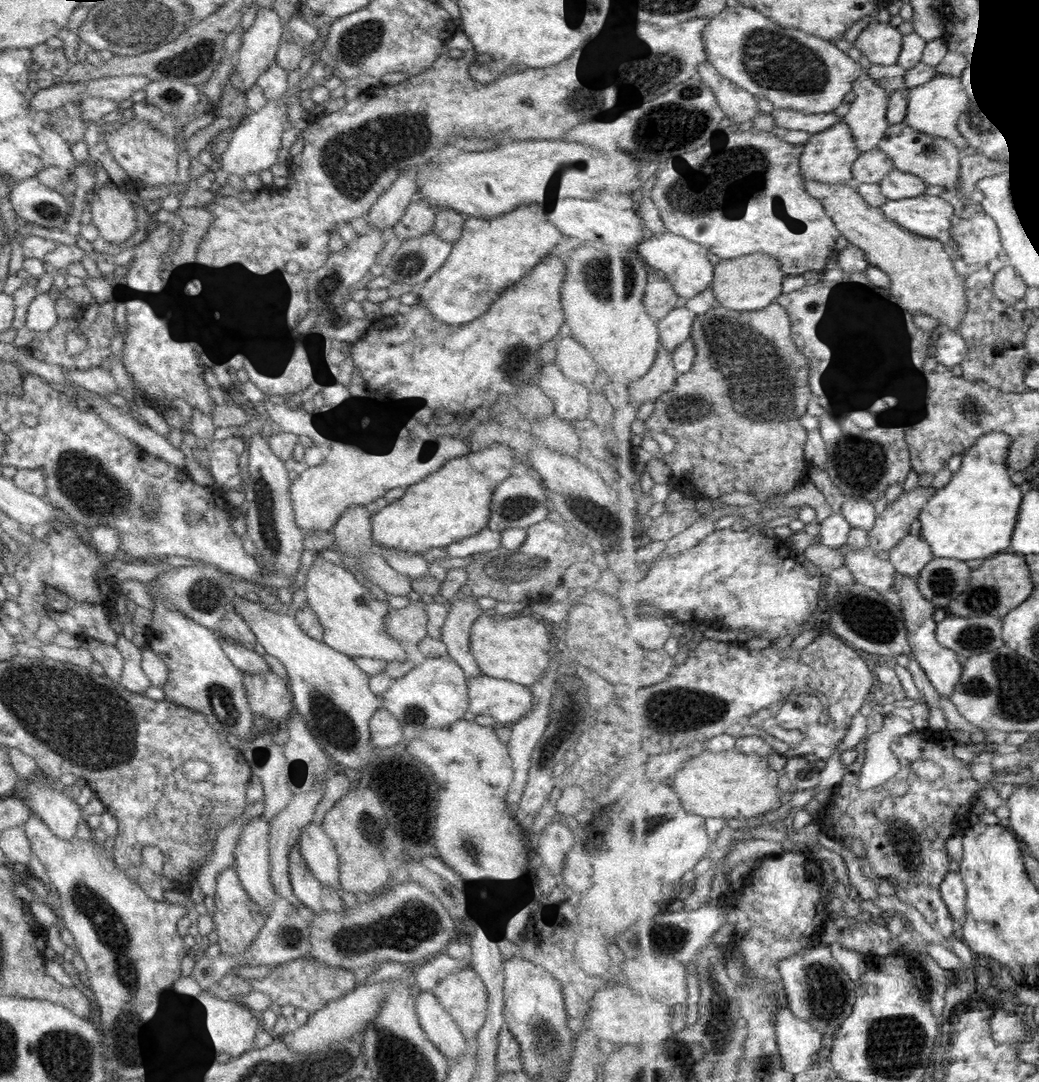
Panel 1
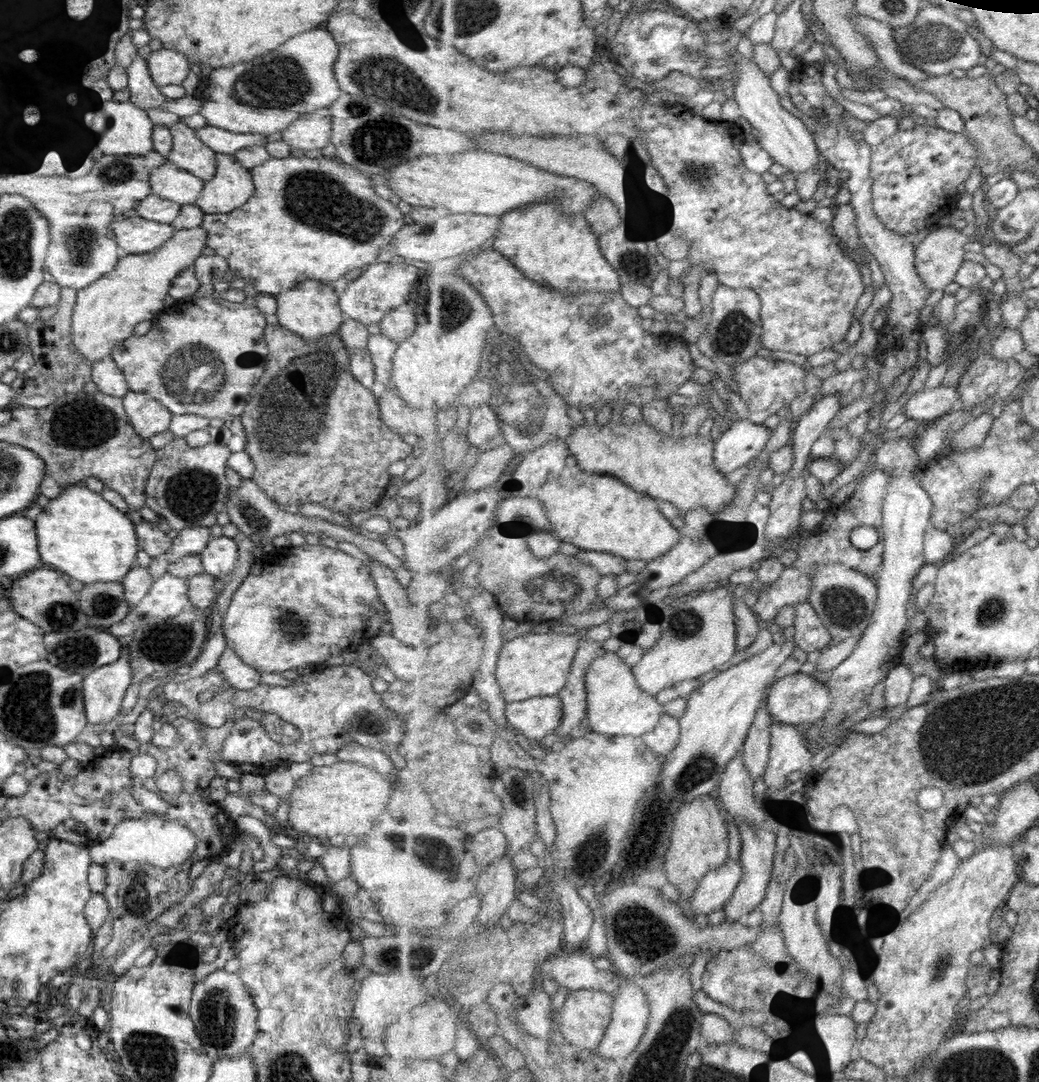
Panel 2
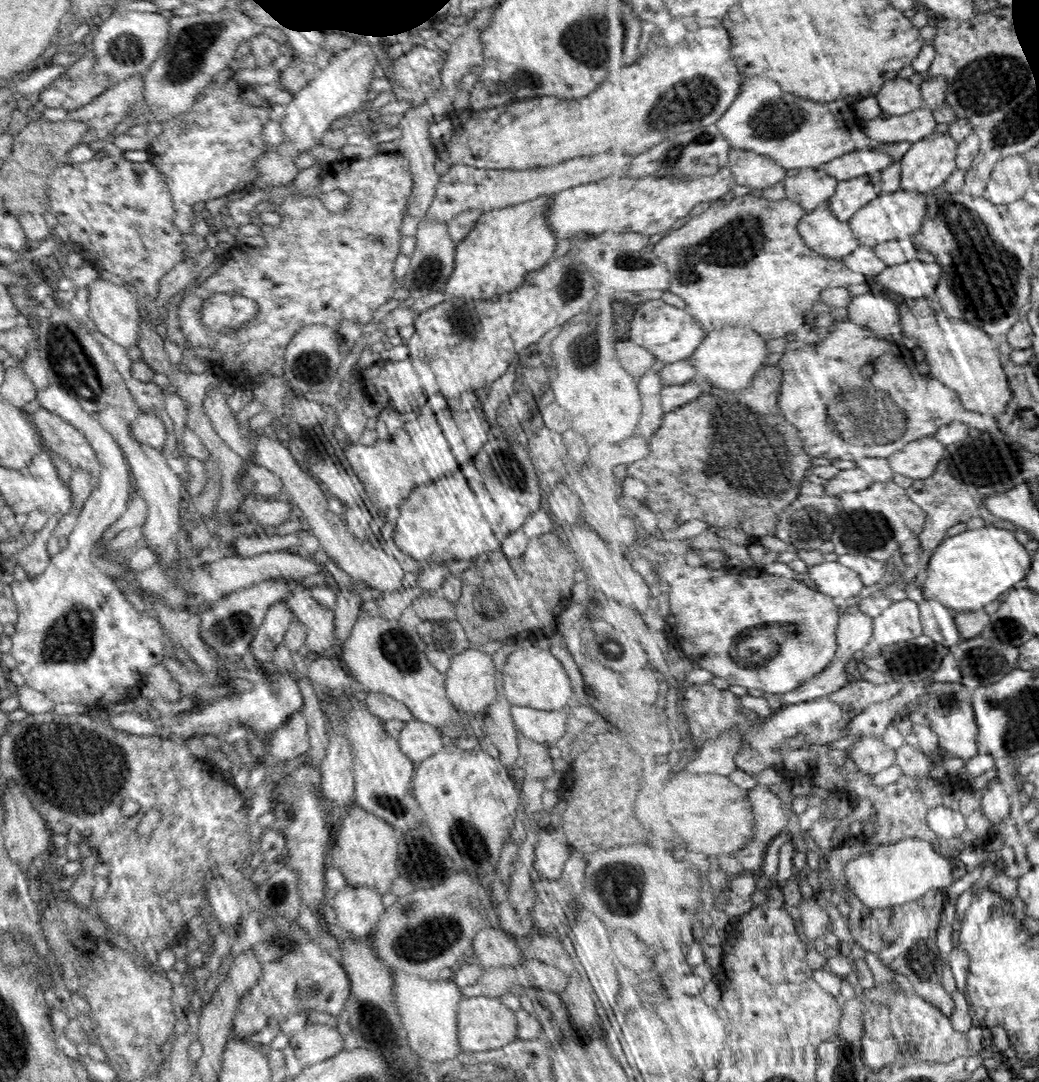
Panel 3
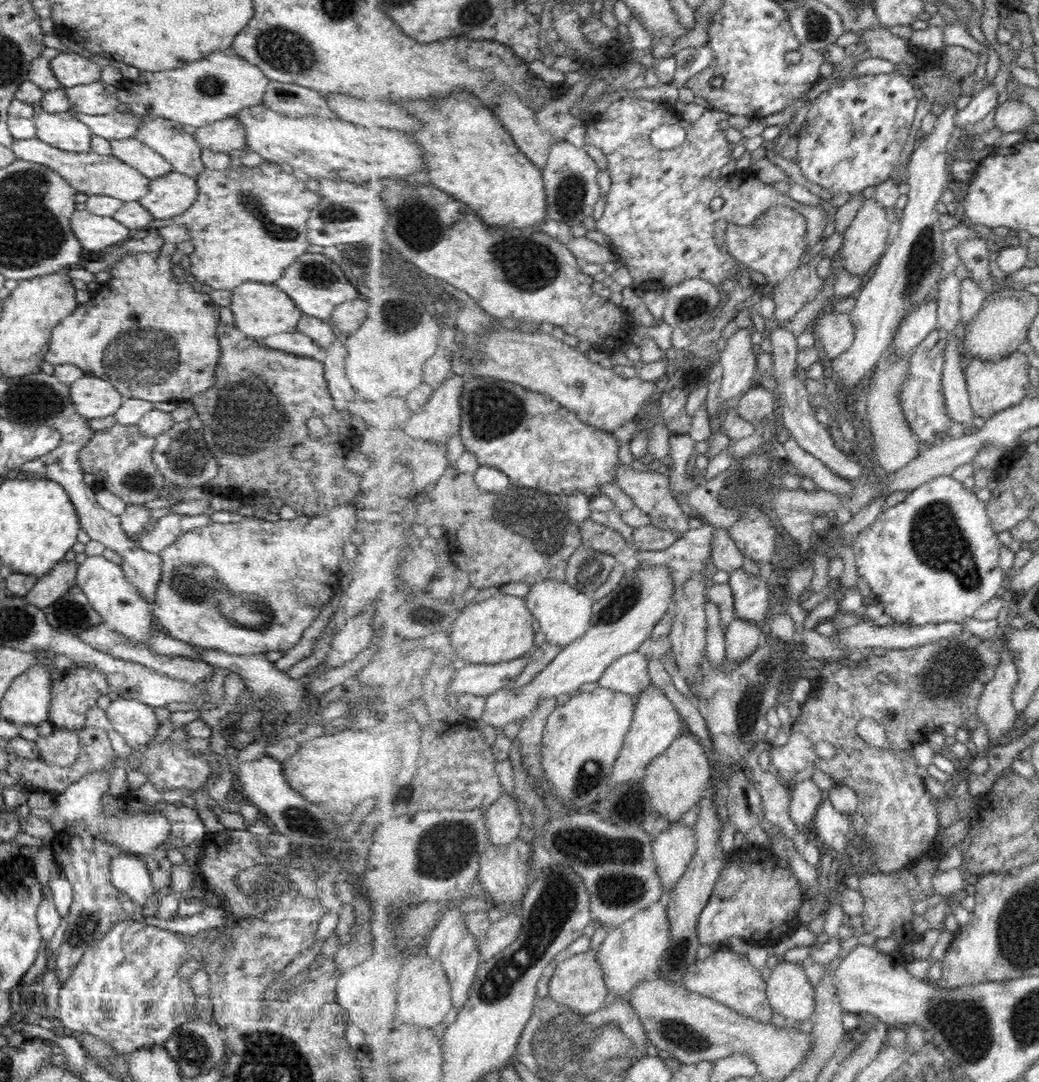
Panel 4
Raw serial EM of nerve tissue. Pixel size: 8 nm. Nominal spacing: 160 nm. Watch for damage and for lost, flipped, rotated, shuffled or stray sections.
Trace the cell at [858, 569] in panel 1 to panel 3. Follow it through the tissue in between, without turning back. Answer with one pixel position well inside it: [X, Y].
[902, 622]

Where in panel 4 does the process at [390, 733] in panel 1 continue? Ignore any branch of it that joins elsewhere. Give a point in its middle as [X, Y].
[631, 674]

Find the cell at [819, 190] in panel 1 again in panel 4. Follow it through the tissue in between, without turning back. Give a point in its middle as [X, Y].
[12, 345]

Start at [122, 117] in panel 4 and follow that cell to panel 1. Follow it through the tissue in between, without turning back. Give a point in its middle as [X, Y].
[791, 120]

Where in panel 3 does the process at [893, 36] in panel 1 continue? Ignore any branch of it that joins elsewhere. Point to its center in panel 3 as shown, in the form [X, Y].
[899, 97]

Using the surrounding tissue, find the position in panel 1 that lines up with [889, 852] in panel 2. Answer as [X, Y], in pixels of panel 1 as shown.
[159, 832]

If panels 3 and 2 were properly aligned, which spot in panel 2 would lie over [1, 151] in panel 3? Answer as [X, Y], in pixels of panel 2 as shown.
[1030, 114]

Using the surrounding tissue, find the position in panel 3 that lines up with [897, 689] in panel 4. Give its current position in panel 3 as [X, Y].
[116, 781]

